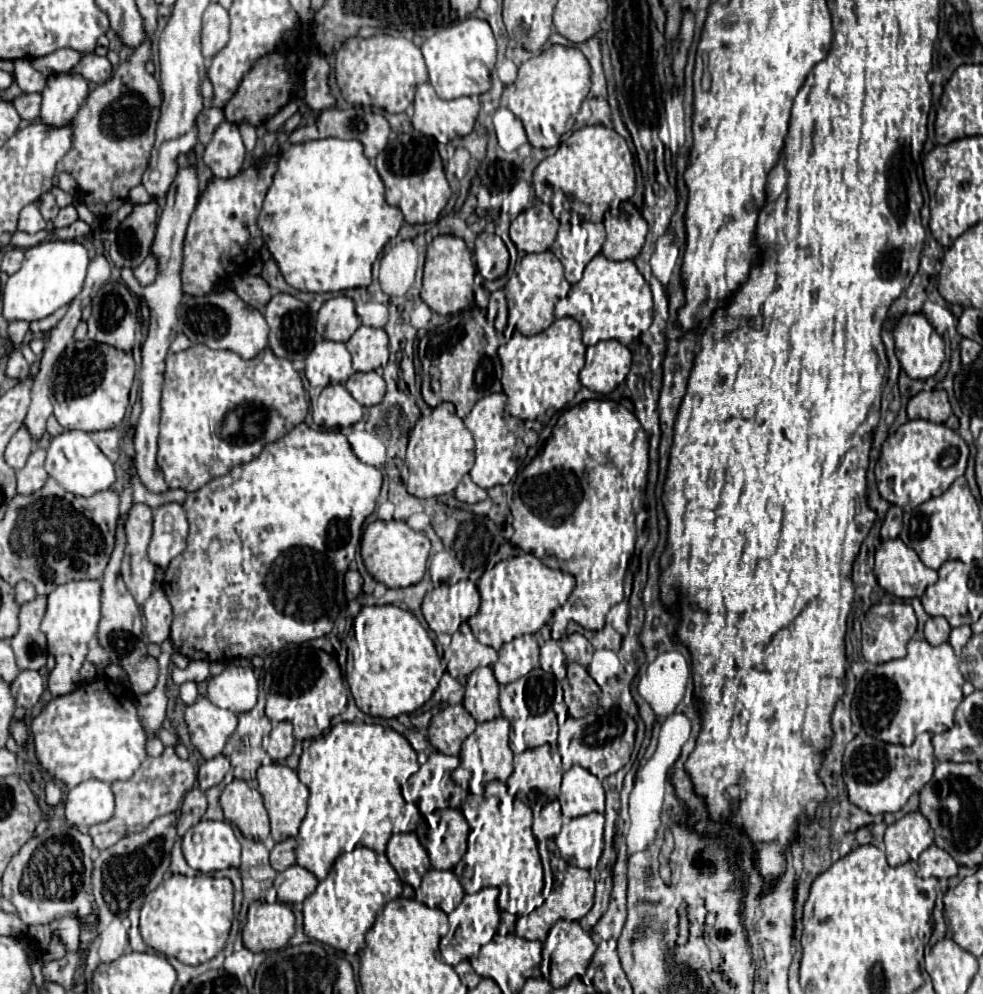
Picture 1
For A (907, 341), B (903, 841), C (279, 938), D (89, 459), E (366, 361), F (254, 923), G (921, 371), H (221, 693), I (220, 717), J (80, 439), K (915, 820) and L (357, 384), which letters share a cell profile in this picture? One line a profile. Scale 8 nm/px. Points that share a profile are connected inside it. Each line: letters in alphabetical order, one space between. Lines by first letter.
A G
B K
C F
D J
E
H
I
L

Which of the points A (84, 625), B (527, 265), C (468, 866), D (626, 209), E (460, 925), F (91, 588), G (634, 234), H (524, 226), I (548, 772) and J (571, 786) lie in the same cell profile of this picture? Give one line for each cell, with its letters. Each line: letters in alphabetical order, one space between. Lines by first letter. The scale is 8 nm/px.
A F
B
C
D G
E
H
I
J

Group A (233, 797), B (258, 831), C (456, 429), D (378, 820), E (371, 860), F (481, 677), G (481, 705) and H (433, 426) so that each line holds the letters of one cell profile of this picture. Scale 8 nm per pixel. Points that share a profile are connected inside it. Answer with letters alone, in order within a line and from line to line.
A B
C H
D
E
F G

